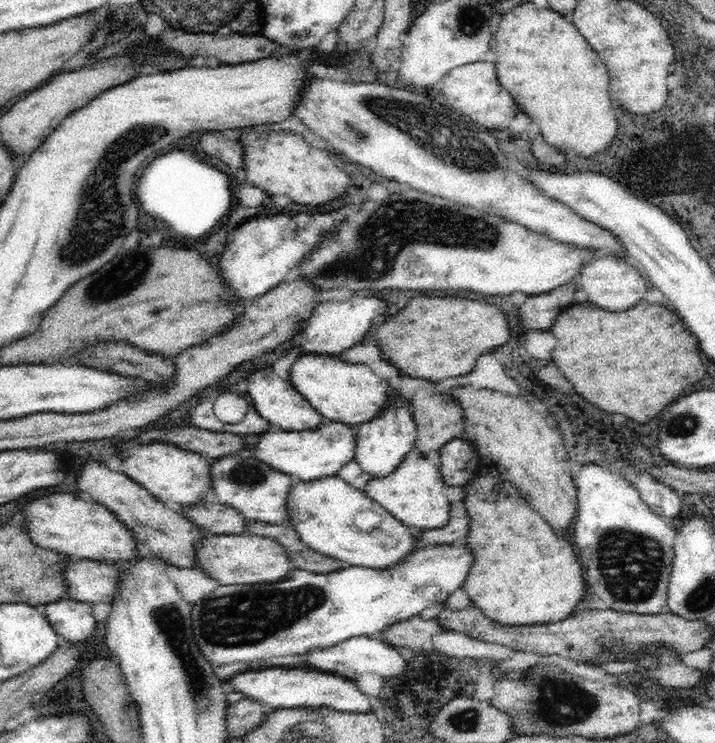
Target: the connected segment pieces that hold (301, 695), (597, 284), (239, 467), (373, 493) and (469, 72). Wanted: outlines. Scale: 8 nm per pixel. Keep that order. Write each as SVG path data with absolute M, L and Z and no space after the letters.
M266 668L260 672L236 674L229 680L230 691L239 692L246 699L260 701L270 708L332 708L338 712L350 714L370 714L372 698L360 692L356 680L340 677L336 674L308 672L308 670L288 670L288 668Z
M599 255L580 270L577 278L578 290L584 292L585 300L610 312L622 312L634 308L636 302L640 302L648 292L646 280L636 265L629 263L629 260L617 260L613 256Z
M248 449L238 454L226 455L216 459L211 464L211 494L208 502L220 503L235 508L246 521L268 522L272 524L287 524L291 518L291 511L287 508L287 498L292 486L291 476L272 470L272 467L256 459Z
M412 450L407 452L403 462L390 476L383 479L371 477L364 491L370 500L375 500L402 524L428 530L442 528L447 523L451 504L442 493L444 484L440 467L432 464L423 454L416 454L416 450Z
M476 62L476 64L466 64L466 66L453 68L450 74L440 80L440 85L438 94L442 98L446 98L442 101L484 129L504 130L508 128L519 110L515 100L500 84L494 63Z

